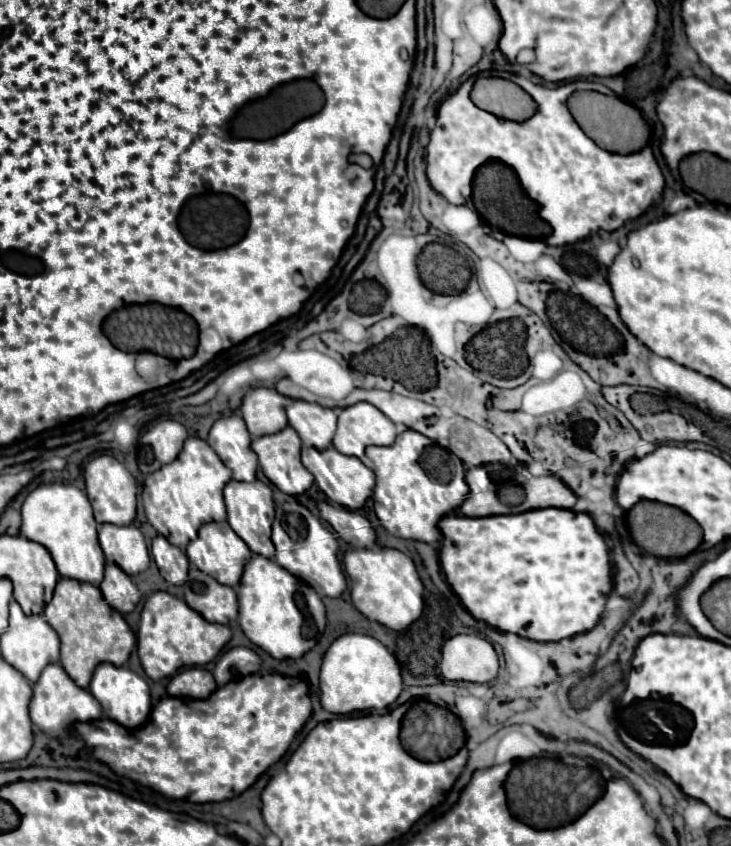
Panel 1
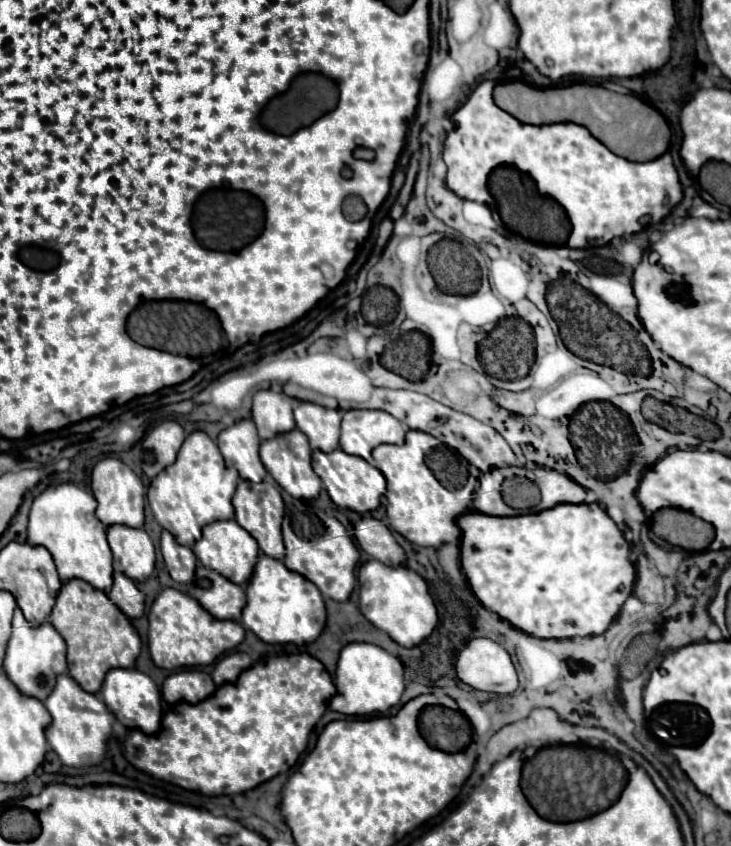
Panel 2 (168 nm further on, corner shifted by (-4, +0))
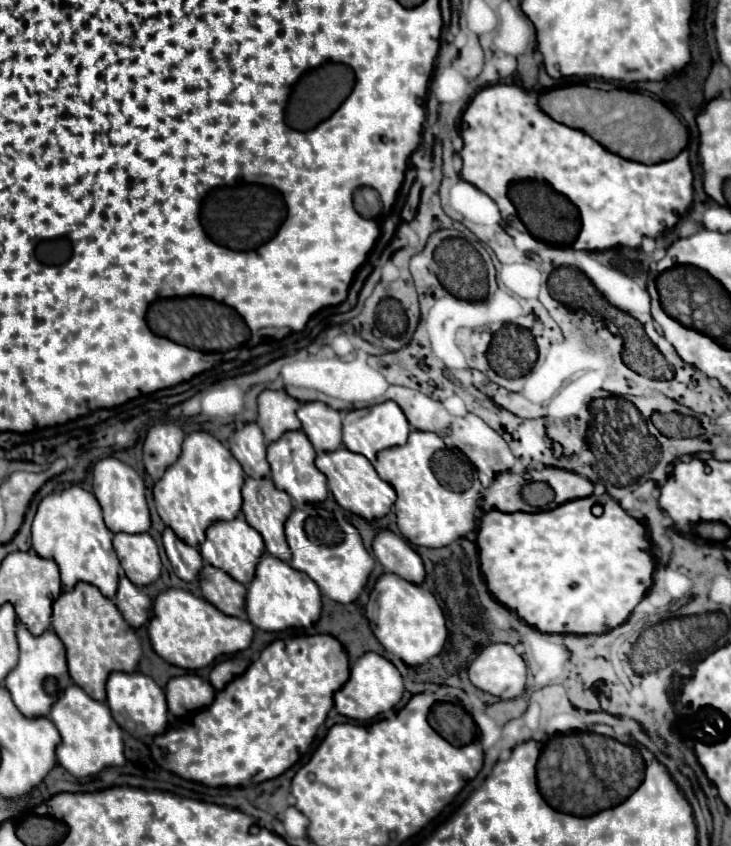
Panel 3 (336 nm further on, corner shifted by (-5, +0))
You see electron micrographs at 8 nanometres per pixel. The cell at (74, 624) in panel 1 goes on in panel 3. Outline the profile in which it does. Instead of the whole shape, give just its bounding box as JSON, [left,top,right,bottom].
[53,582,141,702]

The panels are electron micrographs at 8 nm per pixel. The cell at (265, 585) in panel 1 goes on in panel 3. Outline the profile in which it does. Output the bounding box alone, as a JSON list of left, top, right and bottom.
[245,554,321,632]

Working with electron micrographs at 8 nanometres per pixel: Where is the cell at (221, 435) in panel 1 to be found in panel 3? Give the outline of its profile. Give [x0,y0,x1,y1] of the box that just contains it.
[227,422,269,478]

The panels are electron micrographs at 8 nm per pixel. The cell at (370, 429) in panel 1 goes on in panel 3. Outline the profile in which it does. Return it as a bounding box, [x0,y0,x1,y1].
[343,402,409,462]

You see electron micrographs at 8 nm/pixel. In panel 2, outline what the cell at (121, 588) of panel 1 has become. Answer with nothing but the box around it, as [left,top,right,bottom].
[108,572,144,620]

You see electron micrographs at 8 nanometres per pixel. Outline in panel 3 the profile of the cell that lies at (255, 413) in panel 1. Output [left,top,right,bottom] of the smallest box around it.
[257,390,301,442]

